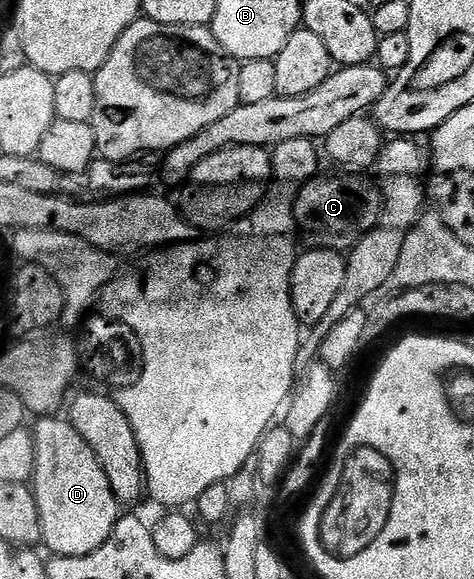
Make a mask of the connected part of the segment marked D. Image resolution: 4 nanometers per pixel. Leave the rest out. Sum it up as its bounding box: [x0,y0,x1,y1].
[30,415,122,557]

